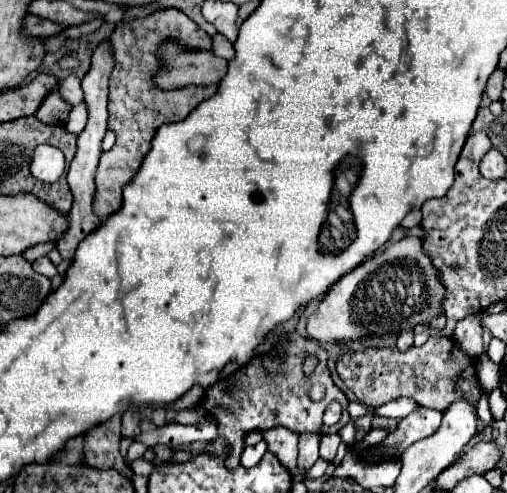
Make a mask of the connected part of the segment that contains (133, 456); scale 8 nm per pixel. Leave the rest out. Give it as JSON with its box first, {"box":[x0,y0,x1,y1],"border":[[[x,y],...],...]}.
{"box":[126,440,146,471],"border":[[[134,440],[134,442],[130,444],[130,448],[128,448],[128,454],[126,454],[126,460],[128,460],[128,468],[131,471],[132,462],[134,462],[134,460],[138,460],[138,458],[142,458],[142,456],[144,456],[144,452],[146,452],[146,446],[144,446],[142,442]]]}

